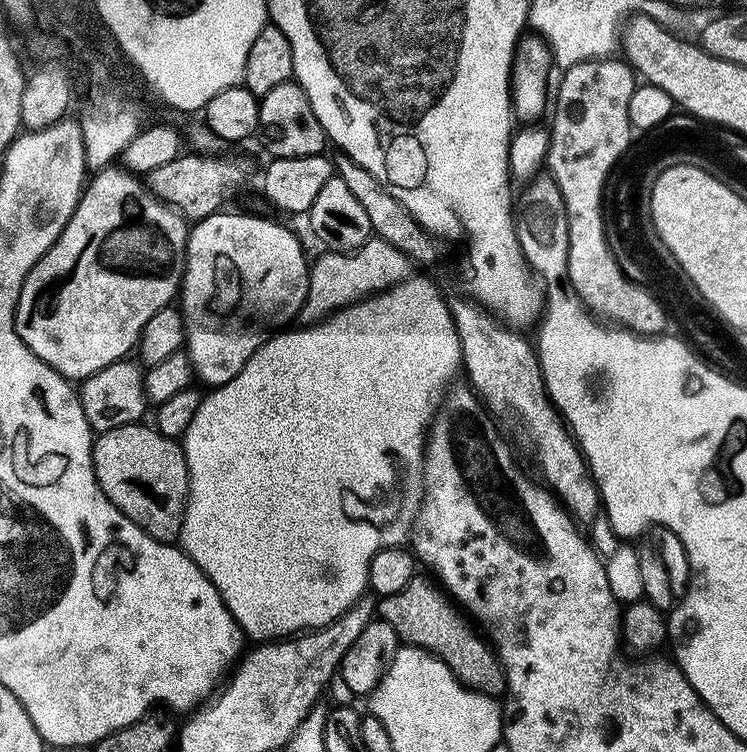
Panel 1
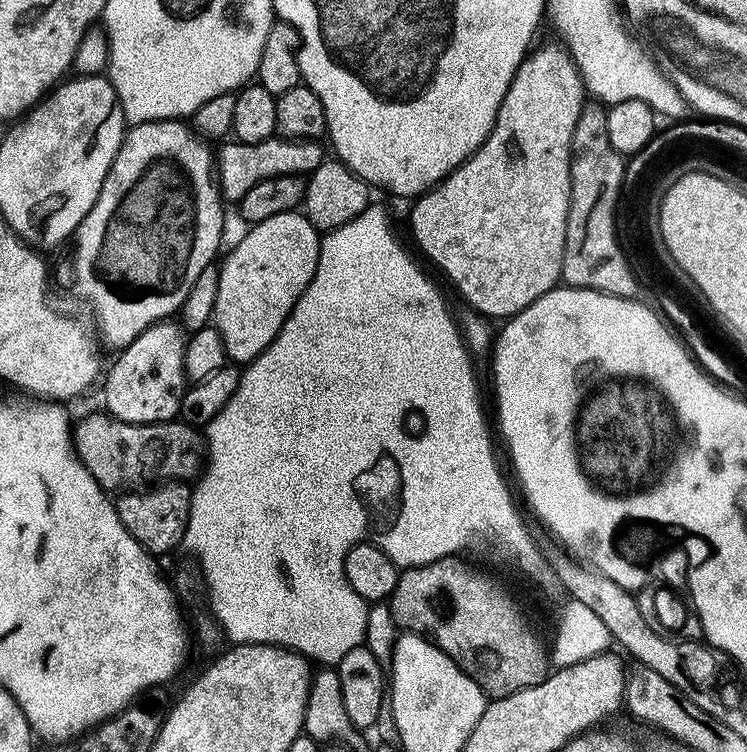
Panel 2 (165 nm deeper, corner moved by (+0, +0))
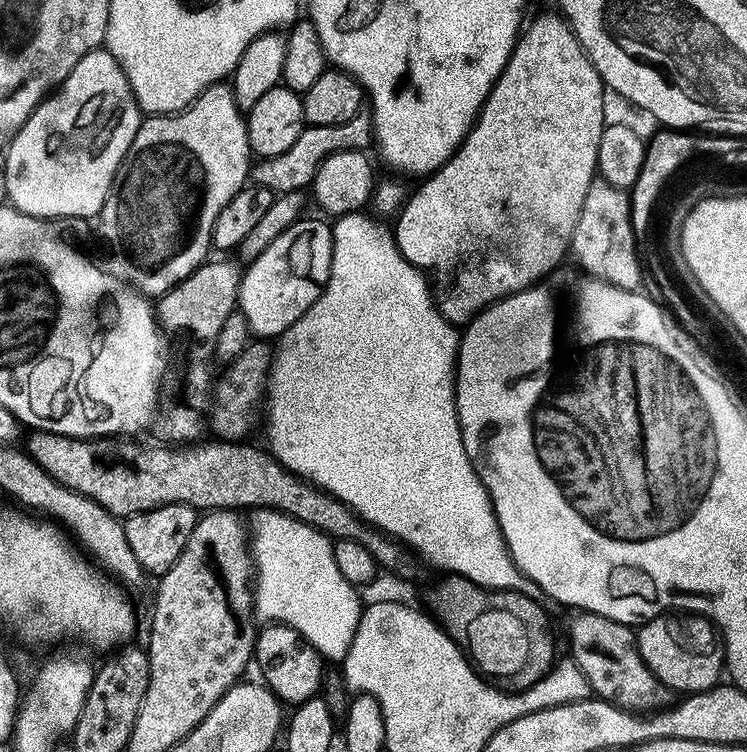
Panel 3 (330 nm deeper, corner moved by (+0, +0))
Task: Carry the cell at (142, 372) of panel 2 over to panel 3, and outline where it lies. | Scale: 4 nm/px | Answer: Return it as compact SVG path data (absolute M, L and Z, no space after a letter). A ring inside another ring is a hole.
M209 259L203 264L199 264L192 272L185 275L184 280L171 288L164 296L155 301L154 311L156 319L160 321L161 329L172 332L185 332L192 340L197 340L197 344L192 348L192 361L188 364L188 404L180 404L168 416L168 428L166 430L167 441L170 442L196 442L201 439L204 428L200 423L205 423L206 416L200 413L200 407L204 404L204 399L209 399L210 393L214 388L214 376L212 380L212 356L217 355L216 339L226 323L226 318L230 318L232 312L237 311L240 298L240 277L241 269L235 263L231 264L228 260Z

